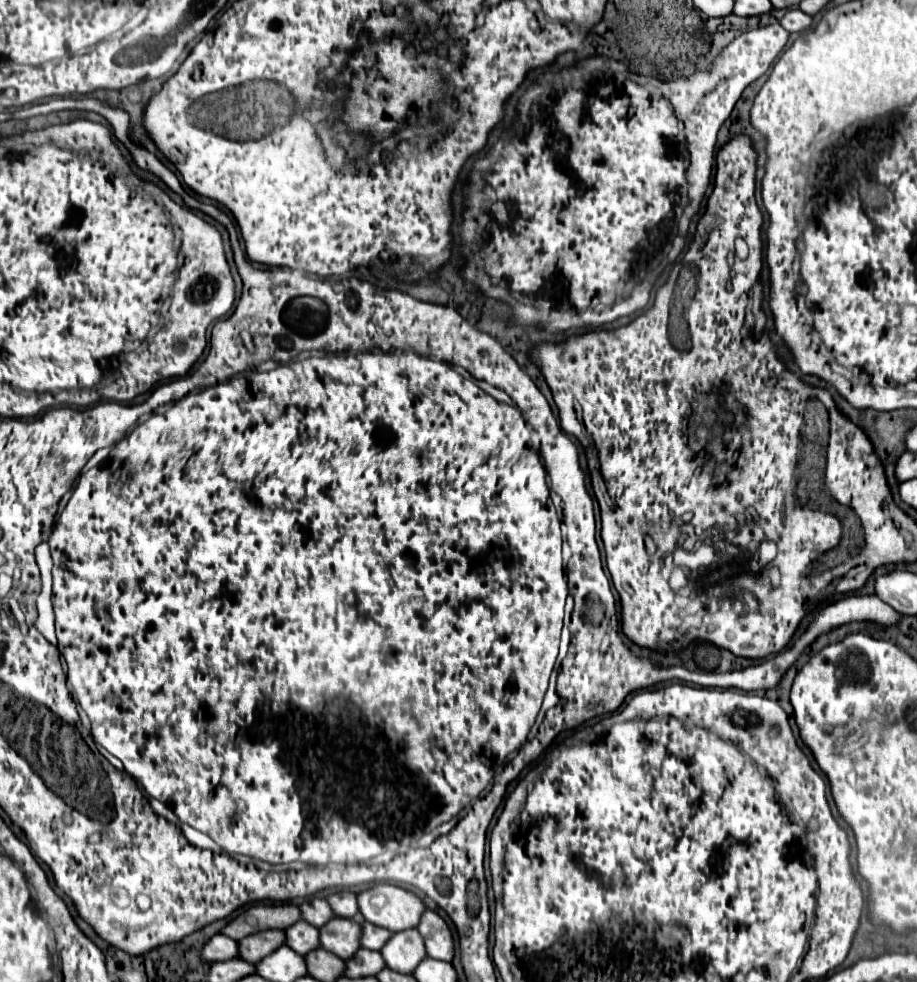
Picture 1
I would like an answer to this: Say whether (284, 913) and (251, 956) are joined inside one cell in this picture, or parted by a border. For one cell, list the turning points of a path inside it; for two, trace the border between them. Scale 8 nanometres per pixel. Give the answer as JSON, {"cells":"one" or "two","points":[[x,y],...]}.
{"cells":"two","points":[[237,941],[240,941],[243,937],[249,936],[250,934],[255,934],[256,932],[262,930],[280,929],[284,931]]}

